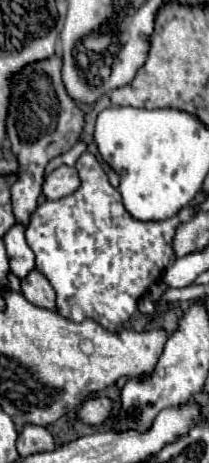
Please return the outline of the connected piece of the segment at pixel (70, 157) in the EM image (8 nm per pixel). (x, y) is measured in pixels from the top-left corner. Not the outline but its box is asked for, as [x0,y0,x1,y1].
[44,141,87,179]

